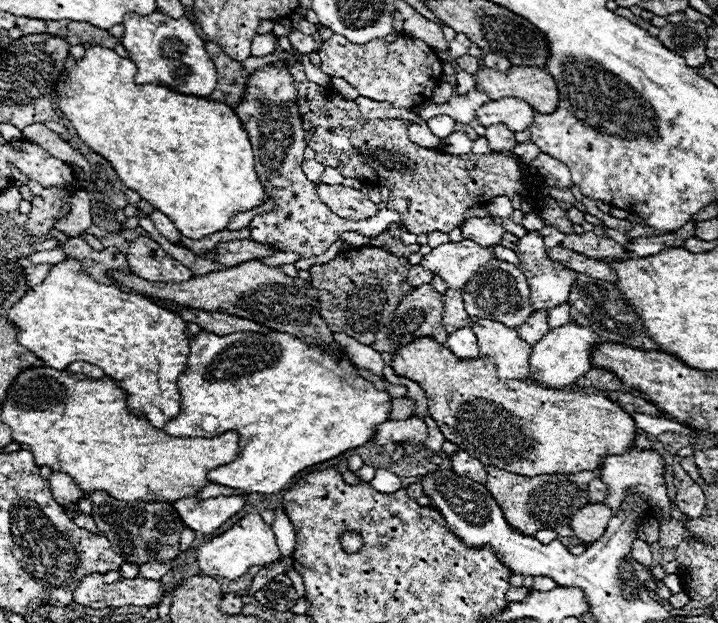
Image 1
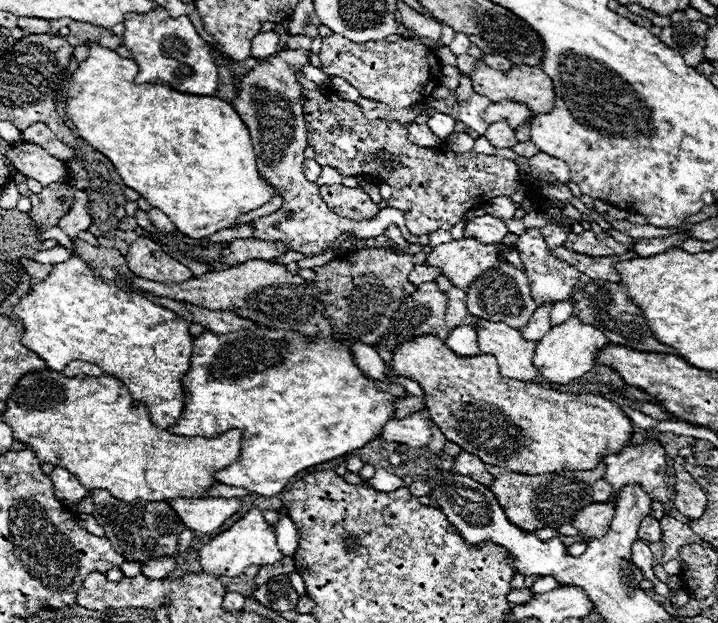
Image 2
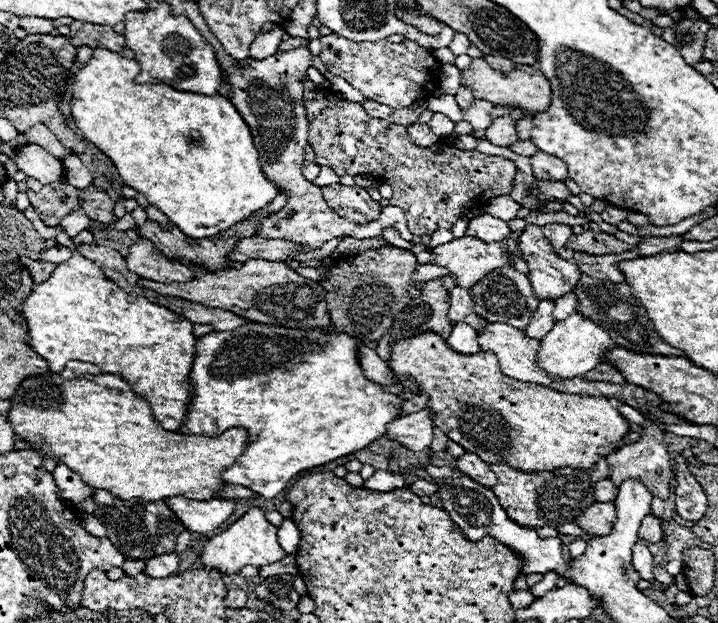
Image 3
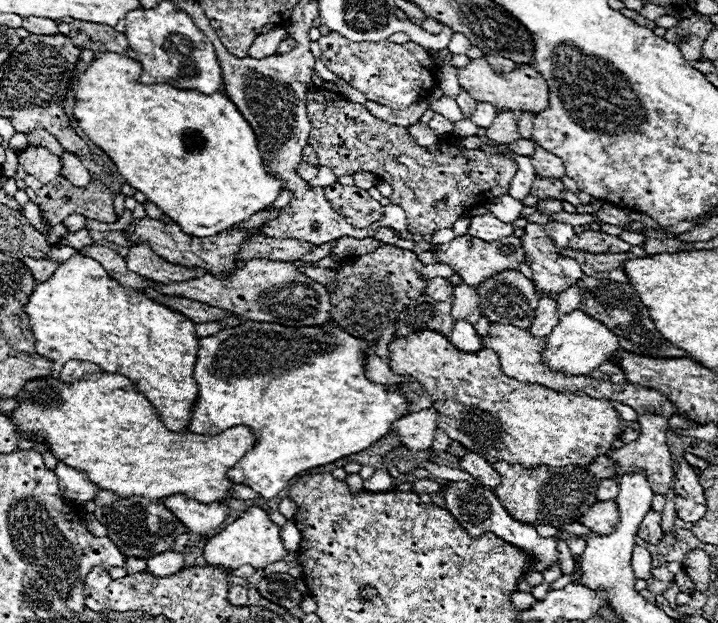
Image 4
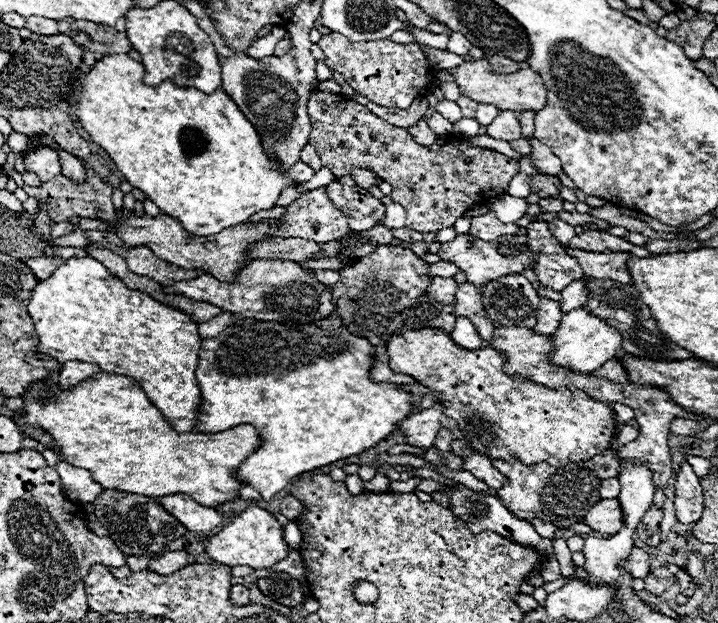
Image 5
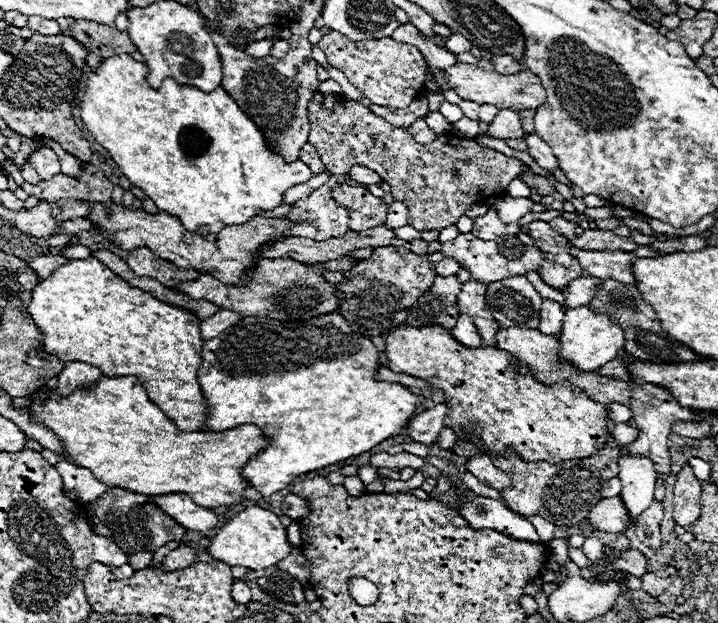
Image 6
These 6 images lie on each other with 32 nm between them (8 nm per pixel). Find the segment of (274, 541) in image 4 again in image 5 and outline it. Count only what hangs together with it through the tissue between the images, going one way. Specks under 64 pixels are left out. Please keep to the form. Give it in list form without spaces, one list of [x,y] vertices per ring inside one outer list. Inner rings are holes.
[[[258,506],[246,508],[238,518],[234,518],[228,526],[222,528],[216,536],[210,538],[206,546],[206,556],[212,558],[218,564],[226,564],[230,568],[234,566],[250,566],[254,570],[268,568],[288,556],[288,548],[282,540],[282,526],[274,520],[274,516],[268,510],[262,510]]]

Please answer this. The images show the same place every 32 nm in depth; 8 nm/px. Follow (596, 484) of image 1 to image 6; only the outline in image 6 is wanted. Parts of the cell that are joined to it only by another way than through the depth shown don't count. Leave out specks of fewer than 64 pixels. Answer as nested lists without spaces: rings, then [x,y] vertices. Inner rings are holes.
[[[610,478],[608,482],[604,482],[602,486],[602,498],[612,498],[612,496],[618,496],[622,490],[622,482],[618,478]]]

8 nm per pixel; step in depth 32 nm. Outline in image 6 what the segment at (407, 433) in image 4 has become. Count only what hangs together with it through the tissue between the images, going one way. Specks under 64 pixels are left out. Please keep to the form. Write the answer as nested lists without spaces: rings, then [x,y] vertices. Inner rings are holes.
[[[436,404],[434,408],[428,408],[420,414],[416,414],[414,418],[408,420],[408,424],[404,426],[406,436],[412,438],[412,442],[418,444],[434,444],[434,440],[438,438],[440,430],[444,428],[444,416],[446,416],[446,404]]]

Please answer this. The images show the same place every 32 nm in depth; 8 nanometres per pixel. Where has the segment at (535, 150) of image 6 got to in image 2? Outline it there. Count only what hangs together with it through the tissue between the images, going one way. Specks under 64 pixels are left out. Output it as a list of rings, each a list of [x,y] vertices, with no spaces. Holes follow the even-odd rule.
[[[544,152],[536,154],[530,160],[530,174],[536,180],[544,180],[548,184],[568,184],[570,182],[570,170],[564,162],[560,162],[558,158],[552,158]]]

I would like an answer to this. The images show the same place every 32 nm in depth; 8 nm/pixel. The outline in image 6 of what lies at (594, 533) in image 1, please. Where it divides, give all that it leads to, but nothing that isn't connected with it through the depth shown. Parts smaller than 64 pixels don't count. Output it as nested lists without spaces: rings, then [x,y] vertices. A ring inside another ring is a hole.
[[[620,496],[604,498],[602,502],[598,502],[590,510],[588,520],[594,526],[594,530],[600,532],[622,532],[624,528],[628,528],[628,512],[624,510]]]

